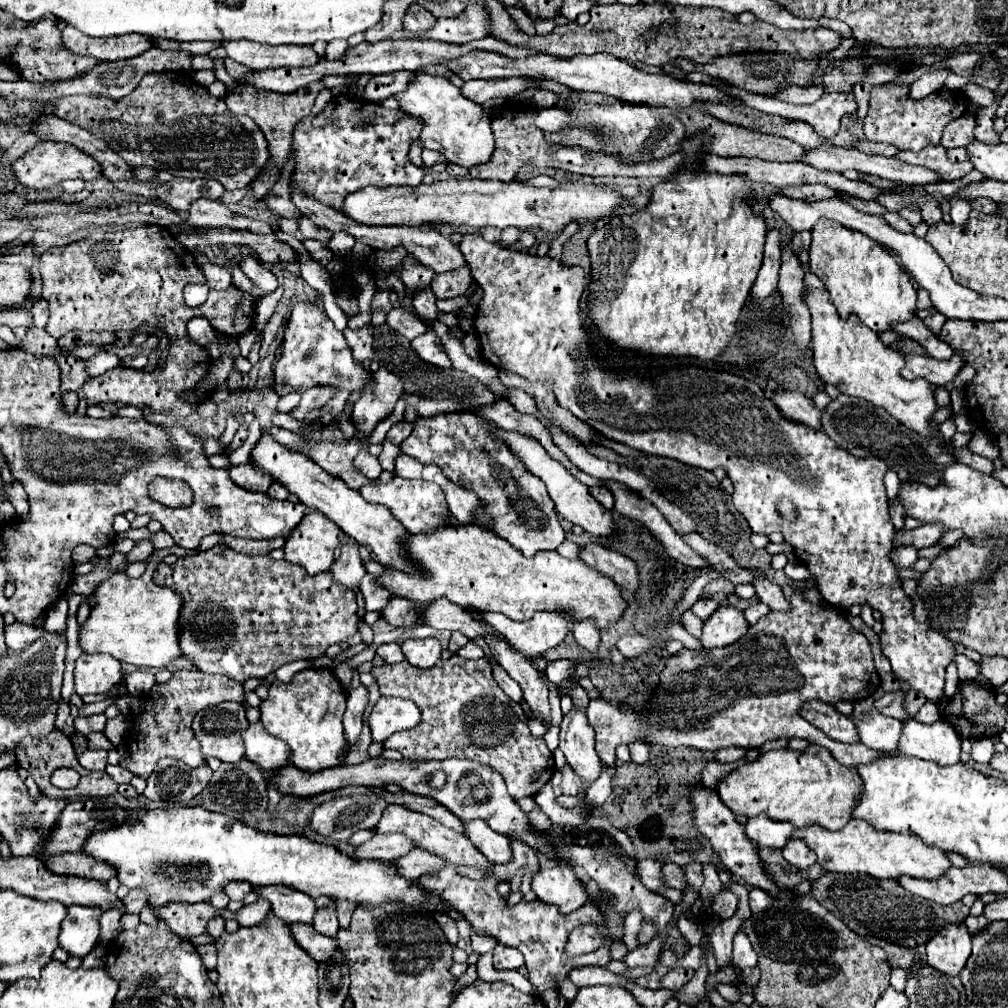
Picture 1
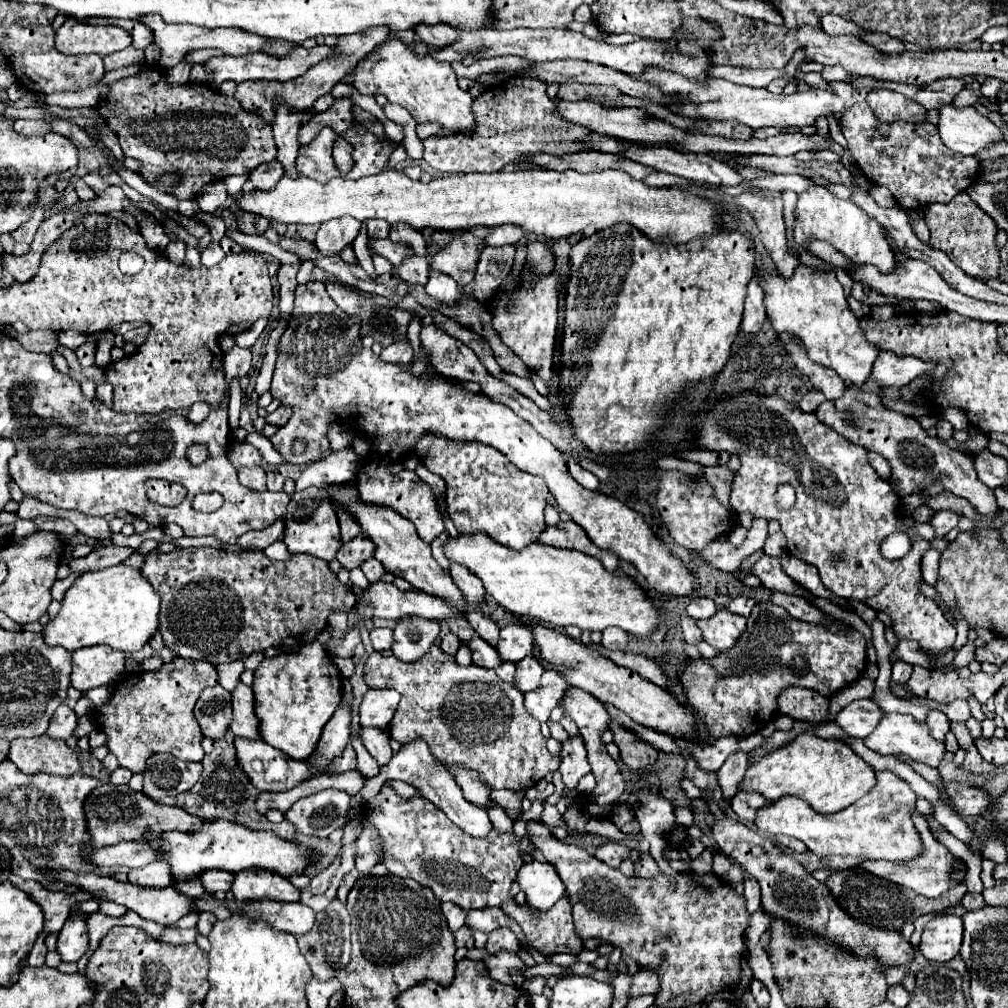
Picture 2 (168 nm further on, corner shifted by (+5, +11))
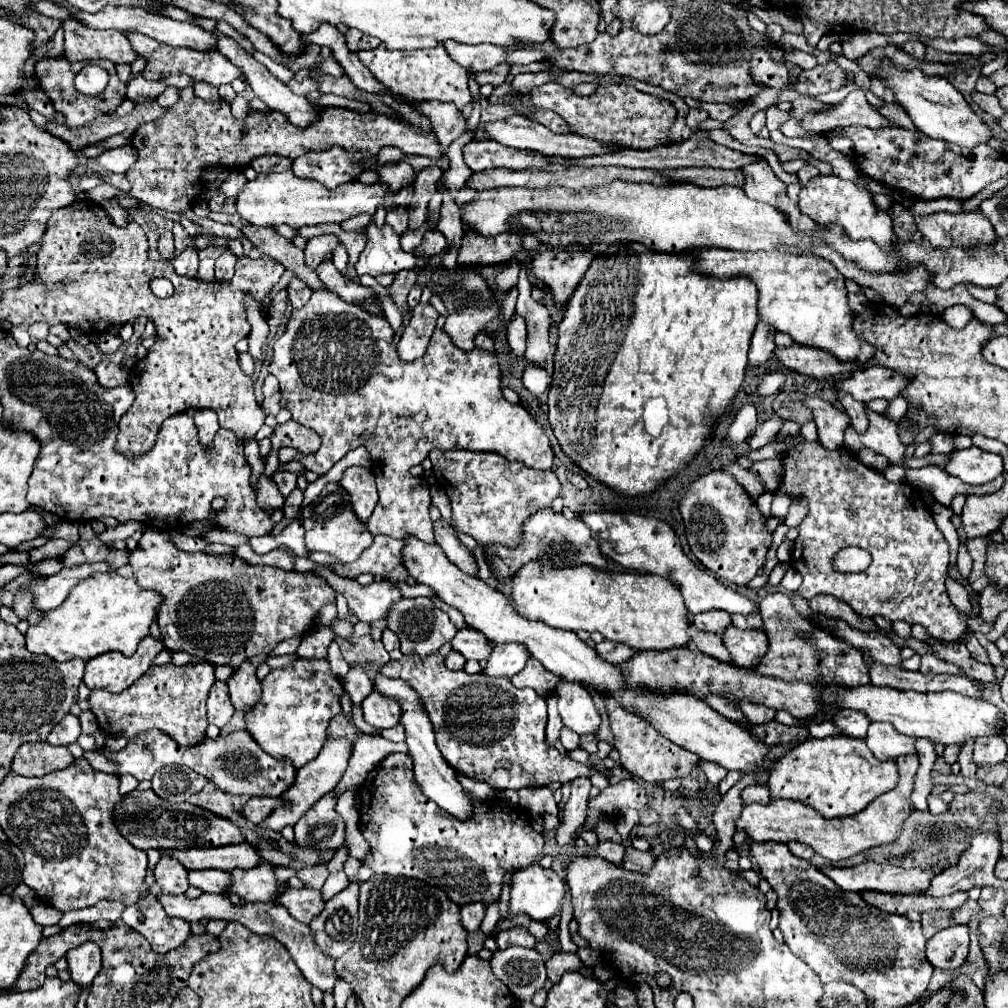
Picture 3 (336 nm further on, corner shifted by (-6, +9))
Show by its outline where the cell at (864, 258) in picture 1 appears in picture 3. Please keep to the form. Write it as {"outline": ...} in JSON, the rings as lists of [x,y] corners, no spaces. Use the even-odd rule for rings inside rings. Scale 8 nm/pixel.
{"outline":[[[818,175],[810,179],[800,195],[798,195],[800,211],[812,217],[818,225],[830,225],[838,223],[846,229],[846,233],[852,239],[874,239],[876,243],[882,243],[882,247],[892,247],[892,219],[886,211],[878,209],[874,203],[874,197],[854,181],[844,181],[836,175]]]}

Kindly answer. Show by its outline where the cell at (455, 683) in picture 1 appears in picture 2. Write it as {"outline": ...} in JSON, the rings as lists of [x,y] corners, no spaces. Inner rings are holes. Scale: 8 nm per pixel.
{"outline":[[[437,645],[413,663],[403,663],[393,655],[387,657],[377,651],[371,653],[365,663],[365,683],[373,689],[395,689],[401,693],[399,709],[389,725],[391,739],[401,745],[423,739],[433,757],[445,765],[467,765],[469,769],[479,769],[479,773],[483,773],[483,781],[493,789],[527,791],[547,773],[555,773],[559,769],[559,755],[551,755],[547,751],[539,723],[533,721],[523,707],[523,693],[501,681],[491,669],[483,669],[473,663],[467,667],[457,665],[455,657],[443,653]]]}

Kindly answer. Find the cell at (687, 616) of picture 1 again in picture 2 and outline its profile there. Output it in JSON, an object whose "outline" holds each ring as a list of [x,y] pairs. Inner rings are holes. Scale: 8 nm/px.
{"outline":[[[685,615],[685,617],[683,617],[681,629],[683,629],[683,639],[685,639],[687,643],[691,643],[691,645],[695,645],[695,643],[699,643],[699,641],[703,639],[703,637],[701,637],[701,633],[699,633],[697,621],[695,621],[693,617],[689,617],[689,615]]]}

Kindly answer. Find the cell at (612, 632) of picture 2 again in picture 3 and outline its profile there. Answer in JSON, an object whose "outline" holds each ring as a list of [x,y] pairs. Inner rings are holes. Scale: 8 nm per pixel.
{"outline":[[[602,641],[596,645],[596,653],[598,657],[602,657],[604,661],[612,663],[612,665],[618,665],[626,659],[630,659],[636,651],[632,647],[626,647],[622,643],[610,643],[610,641]]]}

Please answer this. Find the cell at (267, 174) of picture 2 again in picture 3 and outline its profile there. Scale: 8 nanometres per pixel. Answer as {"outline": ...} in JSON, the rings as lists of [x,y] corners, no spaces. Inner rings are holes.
{"outline":[[[262,155],[258,159],[250,161],[250,167],[256,173],[266,173],[266,171],[288,171],[292,167],[292,161],[288,157],[274,157],[274,155]]]}

